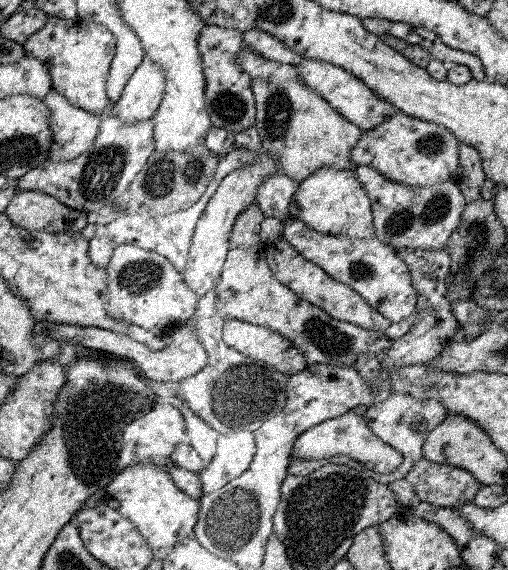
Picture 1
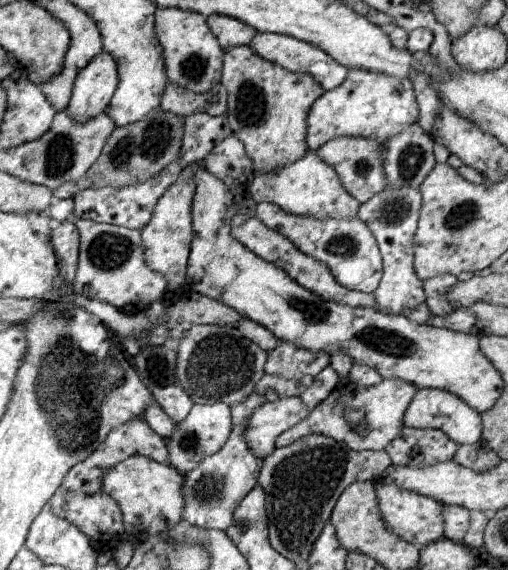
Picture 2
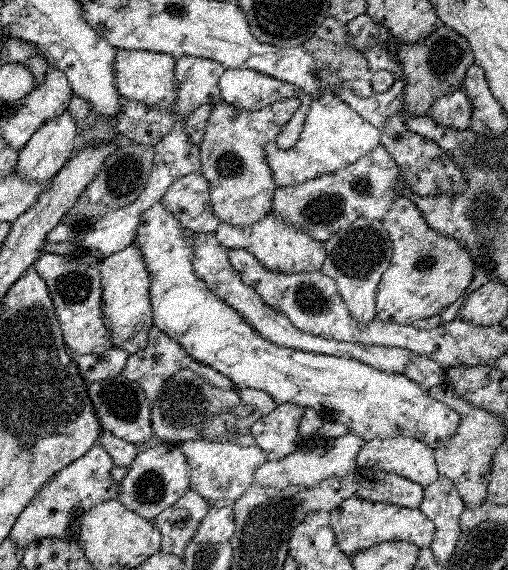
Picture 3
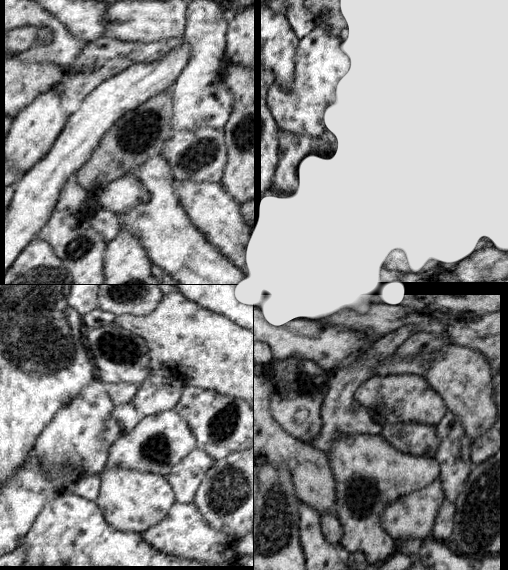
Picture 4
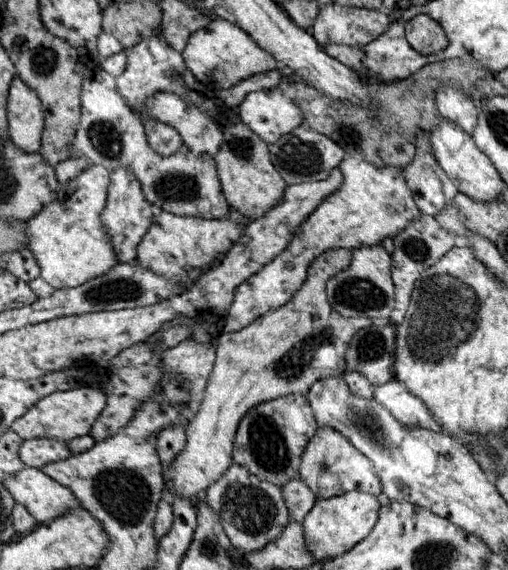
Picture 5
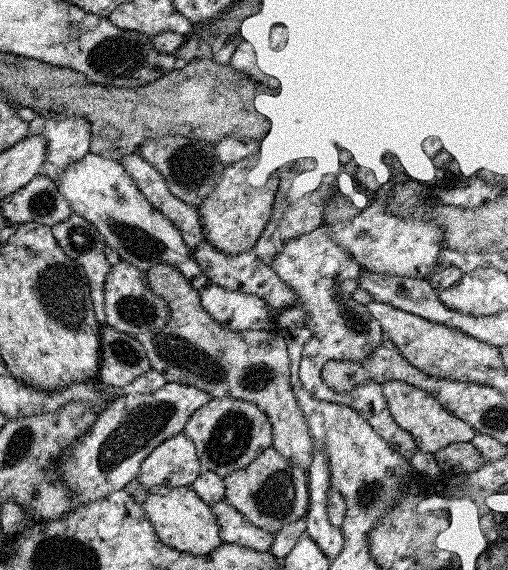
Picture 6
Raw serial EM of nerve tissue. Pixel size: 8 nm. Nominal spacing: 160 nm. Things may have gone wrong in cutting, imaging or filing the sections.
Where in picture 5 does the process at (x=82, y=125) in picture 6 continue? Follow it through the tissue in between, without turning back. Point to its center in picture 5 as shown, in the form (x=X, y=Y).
(x=427, y=192)

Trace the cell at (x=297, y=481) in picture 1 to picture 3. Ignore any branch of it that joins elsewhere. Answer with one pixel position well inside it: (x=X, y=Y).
(x=265, y=517)

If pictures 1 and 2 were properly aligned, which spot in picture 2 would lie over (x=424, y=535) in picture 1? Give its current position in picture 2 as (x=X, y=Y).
(x=401, y=500)

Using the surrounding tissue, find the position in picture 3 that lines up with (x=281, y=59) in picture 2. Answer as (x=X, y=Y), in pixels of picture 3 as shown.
(x=249, y=99)

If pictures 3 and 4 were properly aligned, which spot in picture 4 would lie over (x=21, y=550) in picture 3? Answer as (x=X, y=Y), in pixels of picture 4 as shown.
(x=32, y=512)

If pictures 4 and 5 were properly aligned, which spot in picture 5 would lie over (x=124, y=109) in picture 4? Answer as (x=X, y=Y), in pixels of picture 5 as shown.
(x=363, y=113)

